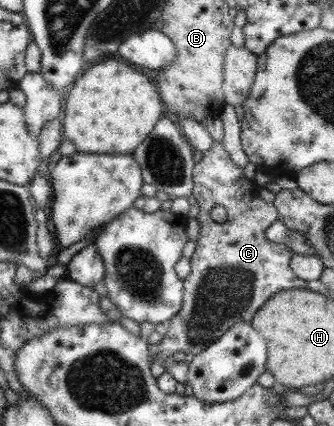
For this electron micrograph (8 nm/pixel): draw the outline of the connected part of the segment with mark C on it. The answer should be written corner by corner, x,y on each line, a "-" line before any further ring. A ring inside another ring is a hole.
217,141
202,154
202,160
195,164
193,197
199,207
199,213
195,218
199,225
199,235
195,252
189,259
190,272
183,280
186,290
181,309
170,320
165,335
157,344
156,360
151,366
151,375
154,375
155,379
165,371
165,363
162,361
175,351
197,355
226,334
235,324
242,322
250,324
258,309
269,301
271,295
285,290
307,288
306,280
299,279
290,267
290,258
293,255
291,249
273,244
266,239
265,231
269,229
271,223
278,220
278,209
273,203
262,201
257,185
253,180
245,179
241,168
229,159
229,154
-
214,206
221,206
226,210
225,223
219,224
210,219
210,210

